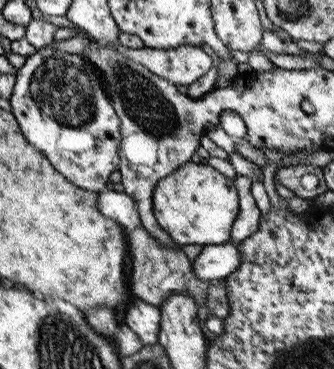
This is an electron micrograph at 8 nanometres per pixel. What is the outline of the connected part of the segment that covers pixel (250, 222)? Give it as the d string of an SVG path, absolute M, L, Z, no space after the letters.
M237 176L234 183L239 195L239 210L232 224L230 237L227 240L230 243L240 244L247 237L256 233L262 214L258 210L256 202L254 202L254 197L250 193L253 179L246 176Z

